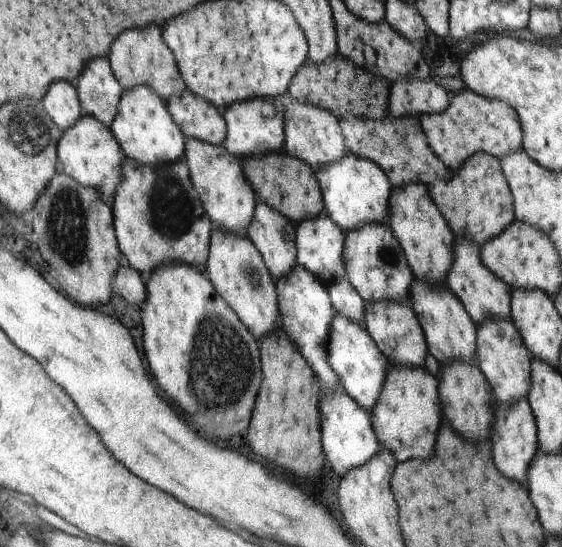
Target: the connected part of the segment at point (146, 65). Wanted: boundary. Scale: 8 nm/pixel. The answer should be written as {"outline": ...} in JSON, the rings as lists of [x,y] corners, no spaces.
{"outline":[[[139,27],[121,34],[112,45],[112,51],[107,57],[111,61],[112,71],[116,79],[123,85],[124,91],[131,91],[133,87],[143,86],[153,91],[165,101],[183,95],[185,89],[184,79],[180,75],[179,65],[176,64],[175,53],[165,44],[163,32],[160,27]]]}

